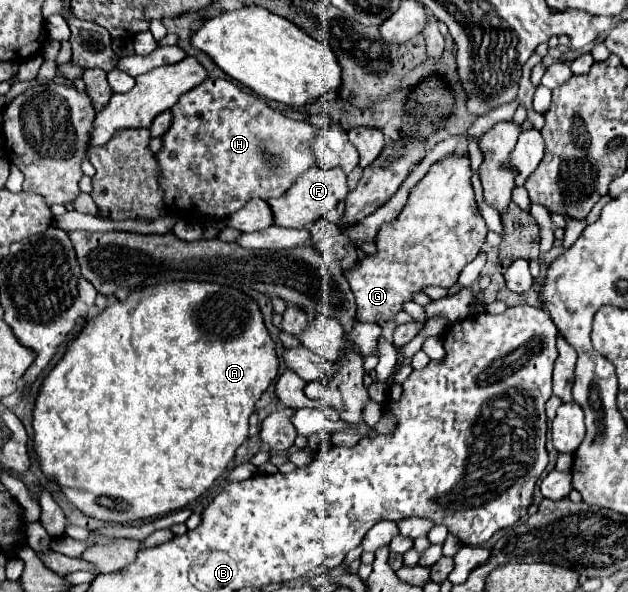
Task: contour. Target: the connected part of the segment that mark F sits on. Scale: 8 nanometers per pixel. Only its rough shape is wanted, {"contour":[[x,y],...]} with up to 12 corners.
{"contour":[[343,169],[303,173],[267,203],[275,225],[301,229],[349,193]]}

